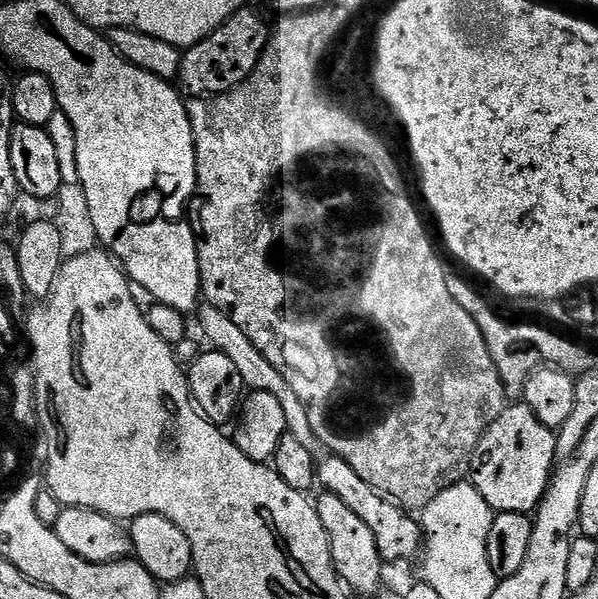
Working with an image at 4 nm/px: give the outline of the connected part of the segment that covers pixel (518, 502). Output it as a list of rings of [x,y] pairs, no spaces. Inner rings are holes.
[[[524,402],[510,403],[487,426],[483,438],[477,444],[475,459],[471,464],[471,482],[483,494],[494,513],[532,513],[549,489],[555,471],[557,438],[554,429],[543,426]]]

